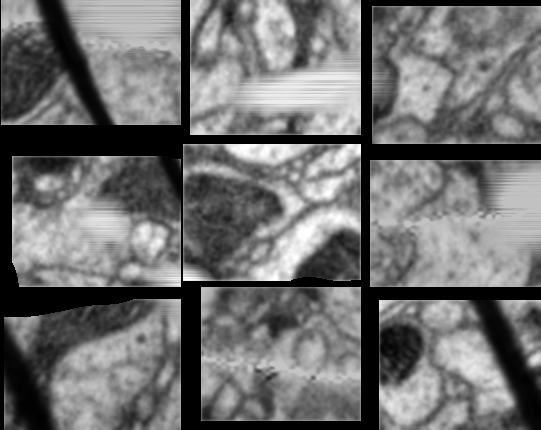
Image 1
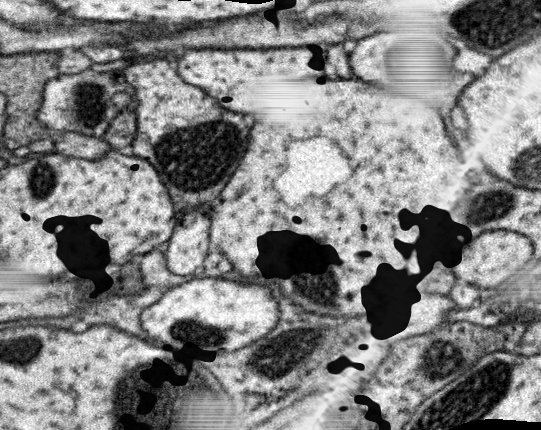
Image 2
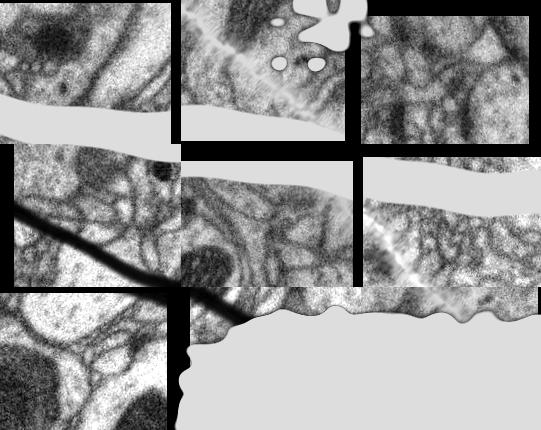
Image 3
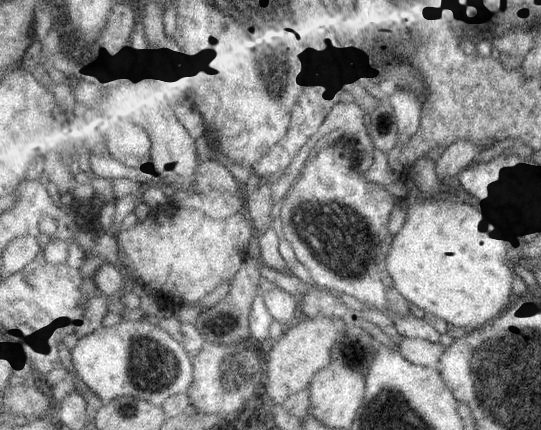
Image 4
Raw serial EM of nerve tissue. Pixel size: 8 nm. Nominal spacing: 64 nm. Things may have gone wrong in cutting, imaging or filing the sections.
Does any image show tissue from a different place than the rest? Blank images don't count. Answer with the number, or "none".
2

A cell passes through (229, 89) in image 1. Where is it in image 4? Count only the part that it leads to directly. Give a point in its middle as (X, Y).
(174, 154)

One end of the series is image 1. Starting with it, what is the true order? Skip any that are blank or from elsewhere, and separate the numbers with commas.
1, 4, 3

